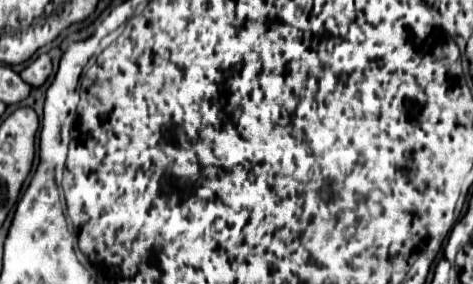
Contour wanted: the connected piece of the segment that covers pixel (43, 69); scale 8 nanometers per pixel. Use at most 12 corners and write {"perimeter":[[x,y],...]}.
{"perimeter":[[47,53],[33,59],[21,79],[31,87],[39,87],[51,73],[51,59]]}

